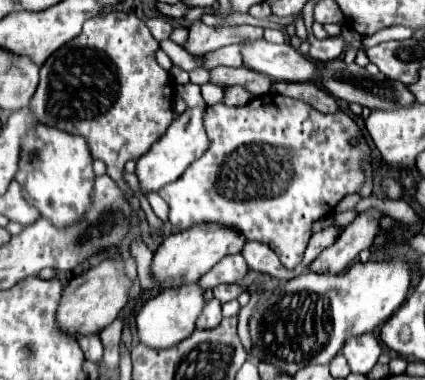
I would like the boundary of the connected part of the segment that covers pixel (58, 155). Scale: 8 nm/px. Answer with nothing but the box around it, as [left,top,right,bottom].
[16,124,96,226]

